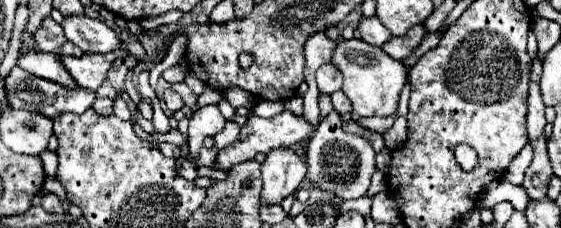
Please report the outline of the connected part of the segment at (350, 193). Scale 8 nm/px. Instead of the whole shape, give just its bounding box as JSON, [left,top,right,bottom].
[305,110,377,200]

